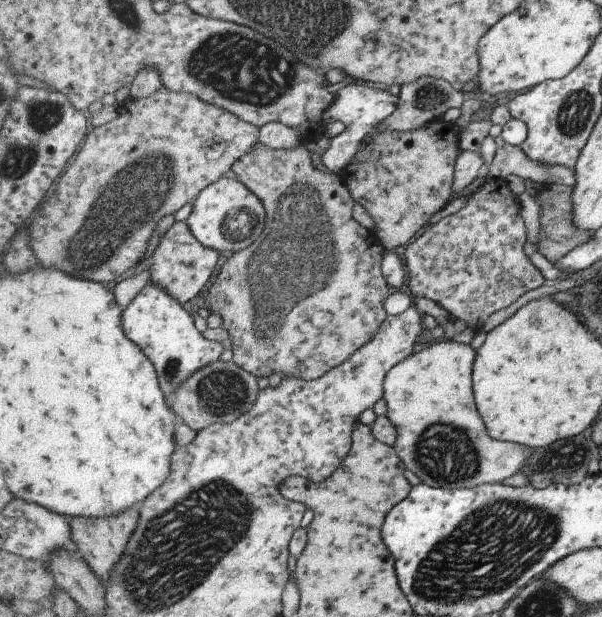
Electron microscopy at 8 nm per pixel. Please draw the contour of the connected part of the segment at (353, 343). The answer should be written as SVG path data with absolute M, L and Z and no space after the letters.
M258 143L250 152L244 154L240 160L236 160L234 166L230 168L231 175L236 176L248 190L254 192L262 202L263 208L266 207L267 228L264 236L252 246L232 254L226 260L216 280L205 293L204 307L210 313L218 314L224 319L223 328L227 330L228 337L232 342L233 359L242 368L250 373L257 374L260 378L268 378L271 374L281 373L281 380L284 380L284 378L318 380L326 372L340 366L350 356L354 356L365 344L368 344L380 332L380 328L384 326L388 316L386 310L384 310L384 302L390 296L390 288L388 288L387 277L383 275L384 255L387 254L388 250L378 241L378 237L373 230L368 230L367 226L360 224L360 221L355 219L354 212L357 202L348 190L343 177L330 172L328 169L323 172L318 168L314 168L312 153L304 144L302 147L288 150L272 149Z

